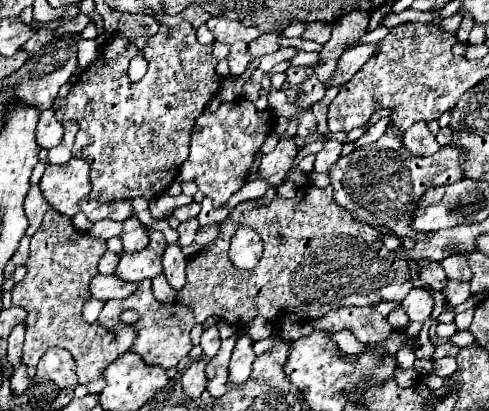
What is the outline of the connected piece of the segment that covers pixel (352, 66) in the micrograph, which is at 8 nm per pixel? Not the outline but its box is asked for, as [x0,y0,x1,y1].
[326,44,376,86]

